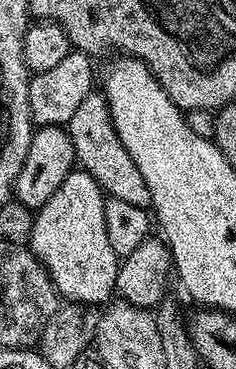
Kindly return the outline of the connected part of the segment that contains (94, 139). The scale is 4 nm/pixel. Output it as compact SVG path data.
M91 93L83 97L79 109L75 109L74 115L71 116L67 130L77 154L77 163L96 181L108 198L127 201L127 205L142 209L152 204L153 198L147 189L147 181L143 181L139 165L131 161L131 153L127 153L123 141L117 135L104 94Z

